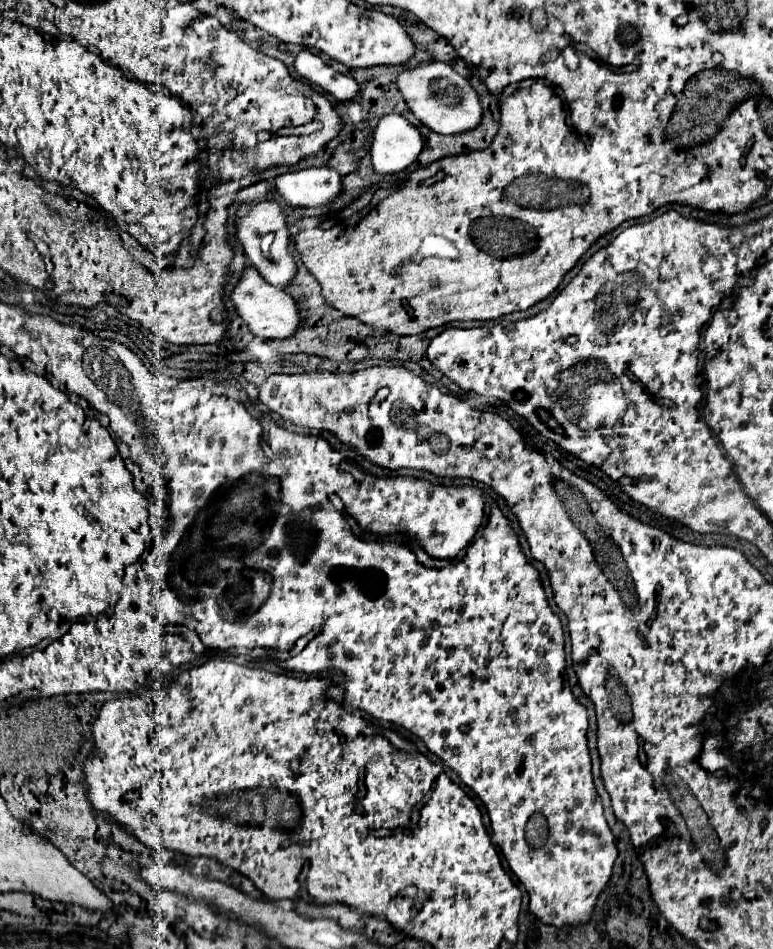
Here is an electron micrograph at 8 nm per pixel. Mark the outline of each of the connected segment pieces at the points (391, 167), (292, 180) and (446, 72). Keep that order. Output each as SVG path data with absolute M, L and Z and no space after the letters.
M400 114L378 120L370 148L372 168L378 174L394 174L410 166L422 150L420 132Z
M322 166L278 174L274 178L274 190L290 206L322 206L332 202L342 186L338 172Z
M422 62L416 68L400 72L396 78L396 88L404 96L408 110L432 132L458 134L480 124L482 106L478 94L472 90L468 80L446 62Z

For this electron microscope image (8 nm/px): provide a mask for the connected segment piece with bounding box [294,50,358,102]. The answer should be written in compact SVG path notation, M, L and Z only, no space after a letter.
M302 50L296 56L294 68L302 80L316 84L326 94L330 94L336 102L350 102L358 94L358 84L352 76L336 72L320 56L312 54L310 50Z

